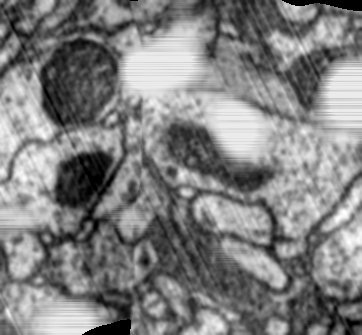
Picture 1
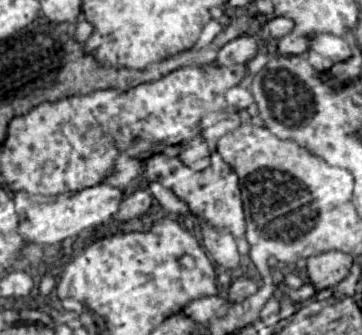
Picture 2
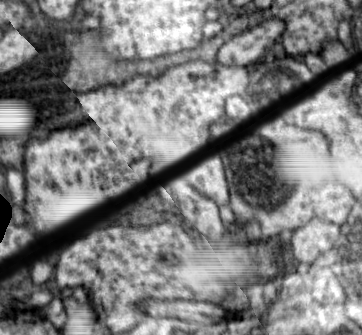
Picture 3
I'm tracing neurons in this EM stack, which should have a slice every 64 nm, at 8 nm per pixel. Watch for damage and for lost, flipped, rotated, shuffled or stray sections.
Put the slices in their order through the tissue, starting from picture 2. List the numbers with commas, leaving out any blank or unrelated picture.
2, 3, 1

